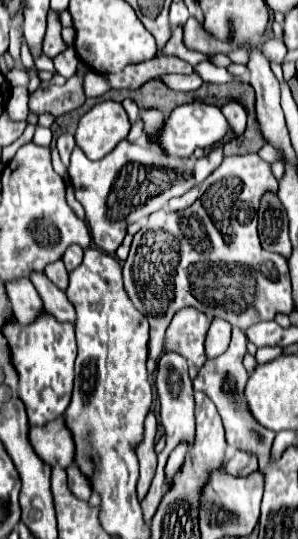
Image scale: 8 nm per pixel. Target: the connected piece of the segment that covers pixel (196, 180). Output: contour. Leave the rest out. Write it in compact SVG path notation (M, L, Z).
M122 140L114 148L114 152L98 162L88 160L80 148L74 148L68 174L74 186L74 196L86 210L86 222L94 244L108 254L114 254L114 250L122 244L126 236L128 222L144 218L164 206L168 200L168 192L170 198L176 198L186 194L194 186L200 186L222 164L222 146L224 144L214 146L202 158L178 158L162 156L150 148L142 148L134 142Z

